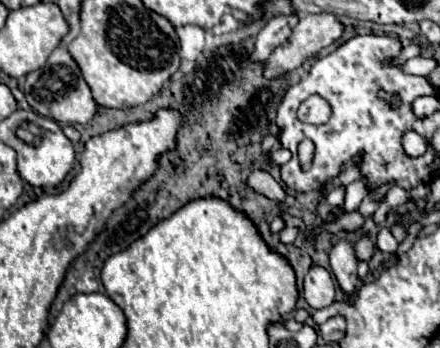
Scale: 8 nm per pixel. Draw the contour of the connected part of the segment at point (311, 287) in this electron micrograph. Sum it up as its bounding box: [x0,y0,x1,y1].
[305,266,335,310]

